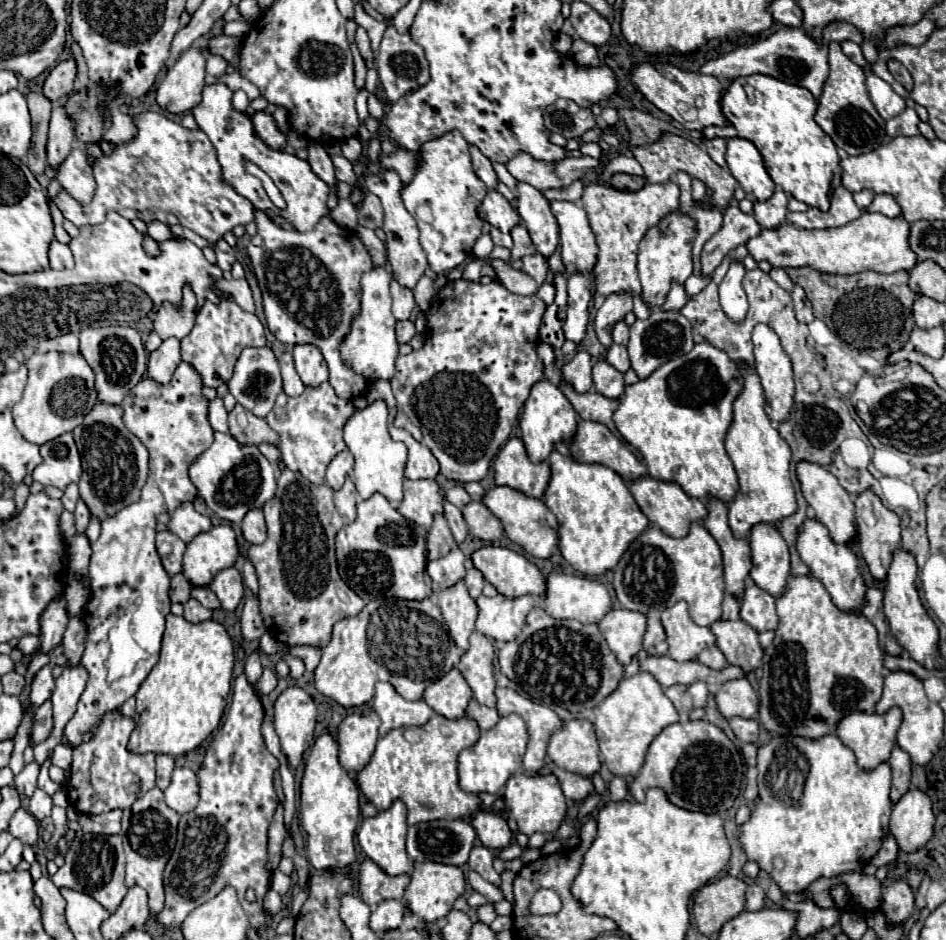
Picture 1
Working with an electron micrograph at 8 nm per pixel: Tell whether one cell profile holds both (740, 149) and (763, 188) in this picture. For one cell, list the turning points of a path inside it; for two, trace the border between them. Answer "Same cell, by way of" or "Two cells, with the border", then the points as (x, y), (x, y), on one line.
Same cell, by way of (760, 187)

